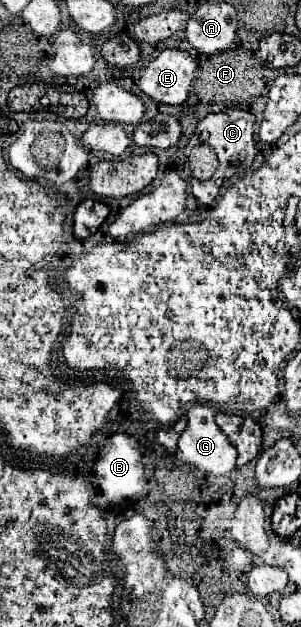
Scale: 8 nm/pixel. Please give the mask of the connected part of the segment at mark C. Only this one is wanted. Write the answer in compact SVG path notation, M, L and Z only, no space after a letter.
M229 109L223 113L209 113L205 119L201 119L195 127L195 131L209 131L209 145L215 147L215 153L219 157L219 169L217 177L221 179L231 179L239 173L243 173L255 159L257 147L253 139L253 125L255 125L255 115L251 111L243 109Z

